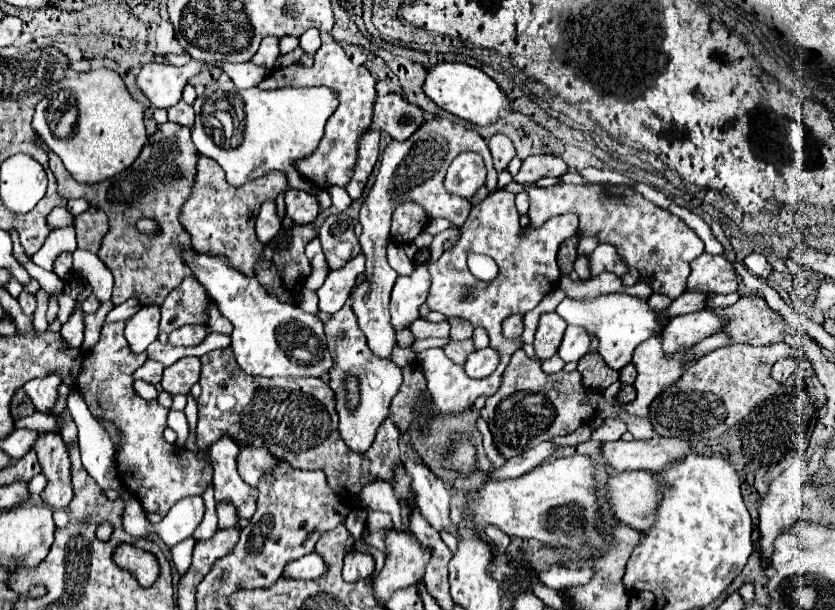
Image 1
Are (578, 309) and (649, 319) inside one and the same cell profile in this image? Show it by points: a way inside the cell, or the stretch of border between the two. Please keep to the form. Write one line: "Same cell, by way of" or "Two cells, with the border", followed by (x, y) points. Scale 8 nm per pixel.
Same cell, by way of (614, 310)

